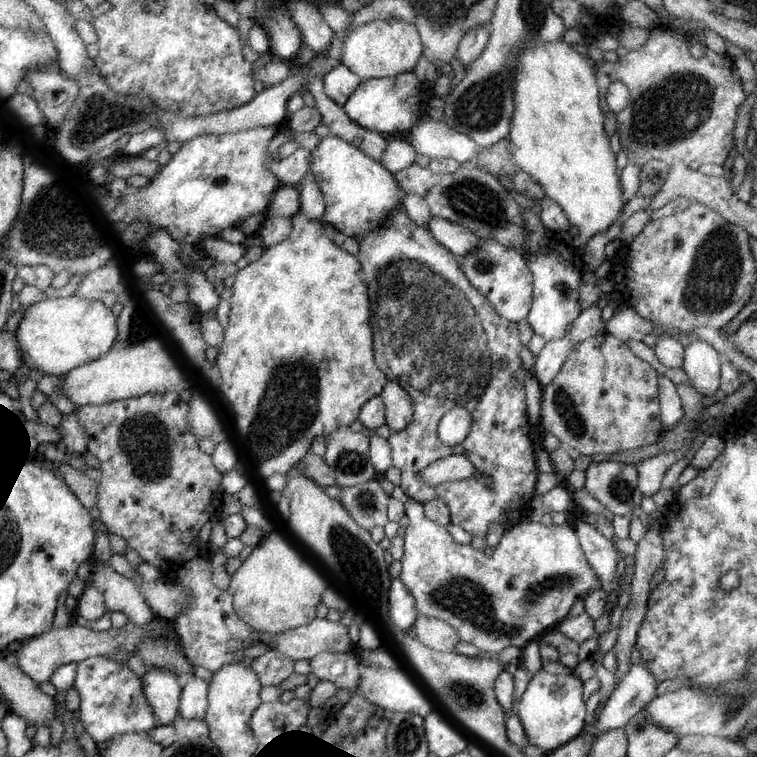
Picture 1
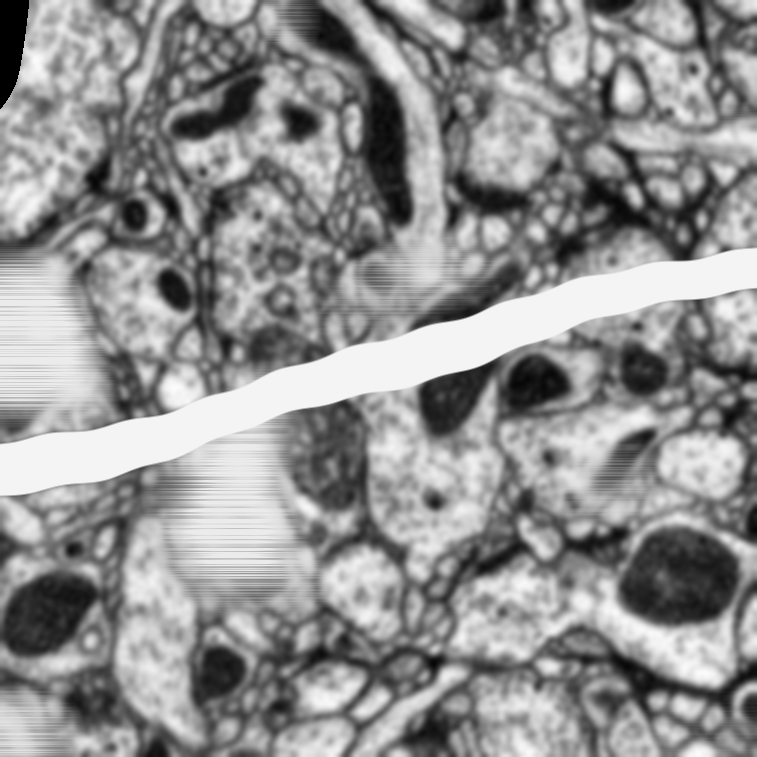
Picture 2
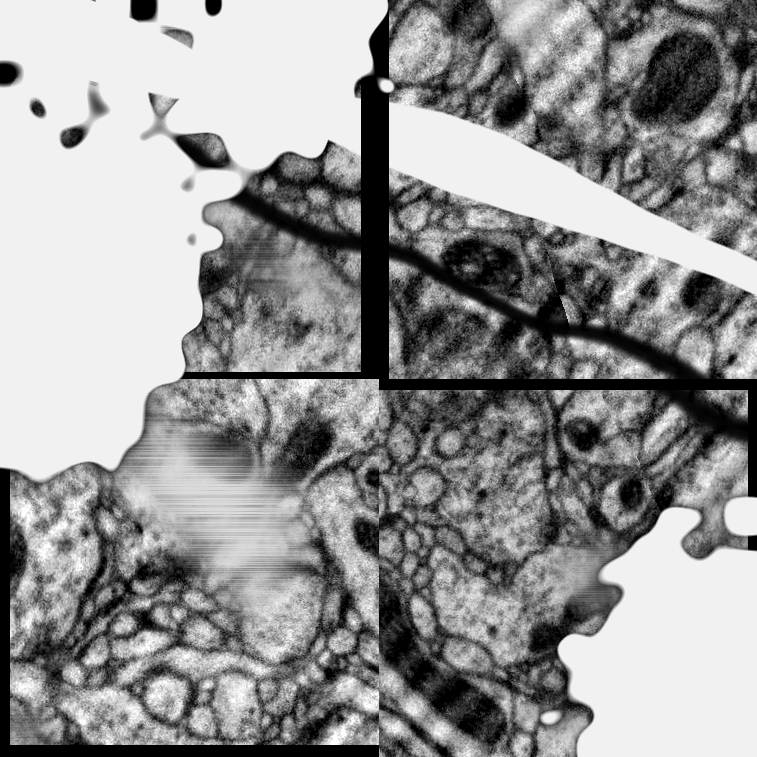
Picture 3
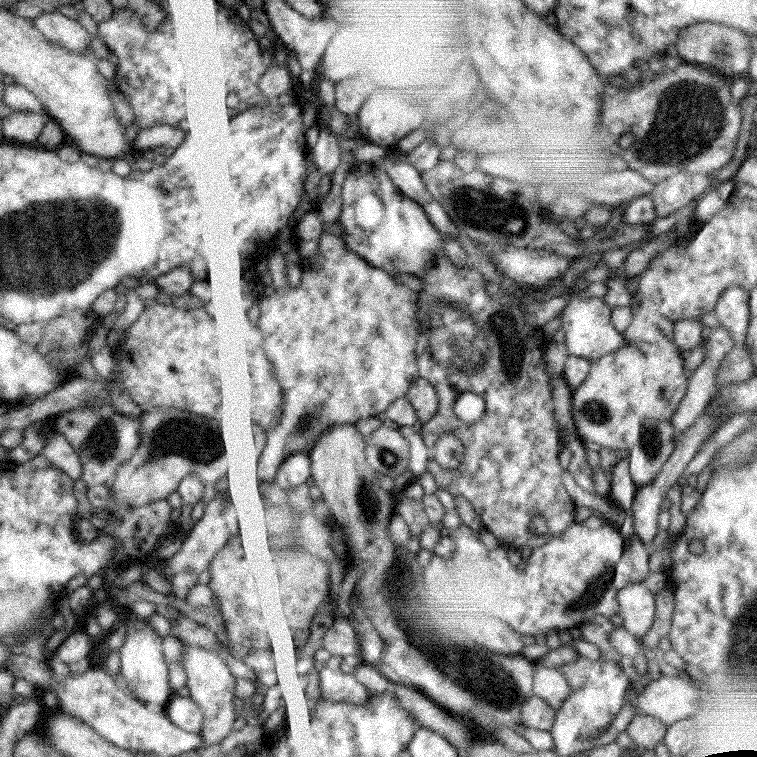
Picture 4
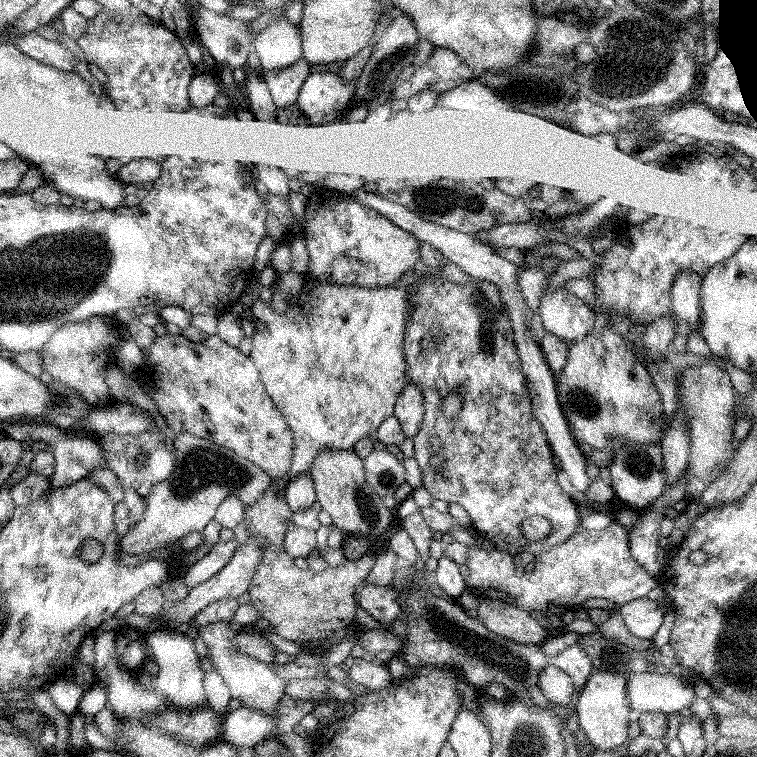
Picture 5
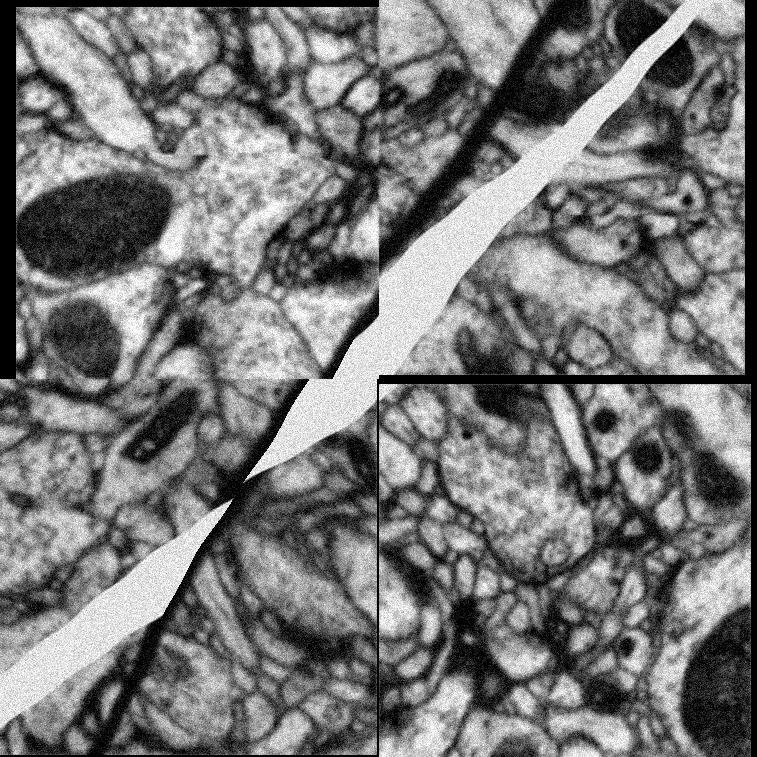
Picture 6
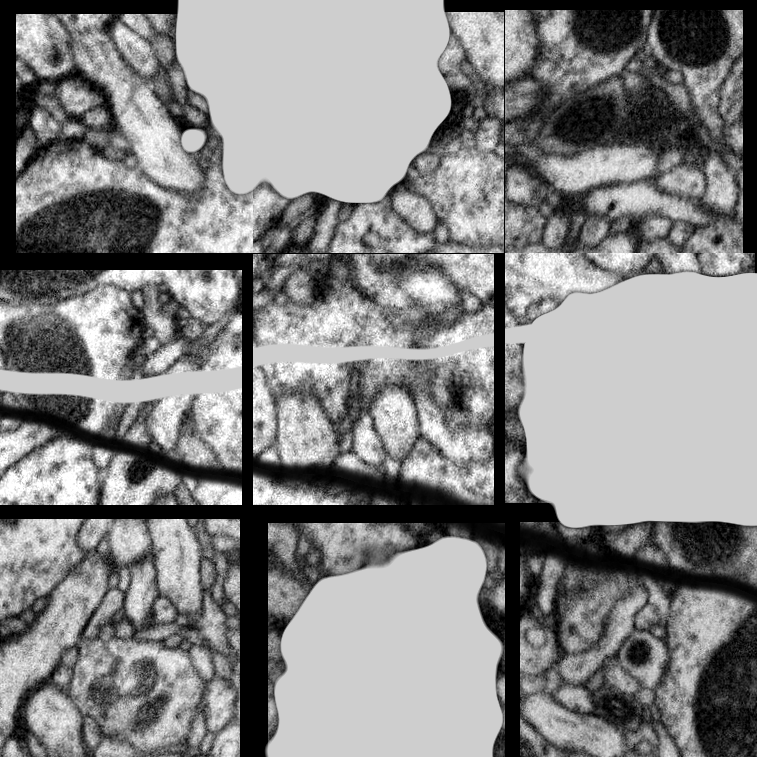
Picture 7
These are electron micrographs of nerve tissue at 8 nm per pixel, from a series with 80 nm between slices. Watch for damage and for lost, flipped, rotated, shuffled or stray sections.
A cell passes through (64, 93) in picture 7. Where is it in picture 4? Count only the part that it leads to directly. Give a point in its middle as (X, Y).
(20, 127)

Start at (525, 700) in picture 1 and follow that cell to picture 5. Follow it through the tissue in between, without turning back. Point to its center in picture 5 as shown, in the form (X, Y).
(603, 712)

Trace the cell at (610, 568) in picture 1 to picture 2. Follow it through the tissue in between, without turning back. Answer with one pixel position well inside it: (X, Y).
(191, 216)

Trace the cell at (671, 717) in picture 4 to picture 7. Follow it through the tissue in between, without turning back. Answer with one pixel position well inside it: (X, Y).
(569, 731)

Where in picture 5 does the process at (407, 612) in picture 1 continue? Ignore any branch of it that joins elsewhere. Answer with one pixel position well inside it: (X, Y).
(448, 576)

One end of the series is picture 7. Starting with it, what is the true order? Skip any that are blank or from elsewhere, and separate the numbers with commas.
7, 6, 5, 4, 3, 2, 1

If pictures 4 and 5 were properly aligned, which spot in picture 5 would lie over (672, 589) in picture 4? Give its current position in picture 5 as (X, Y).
(674, 595)

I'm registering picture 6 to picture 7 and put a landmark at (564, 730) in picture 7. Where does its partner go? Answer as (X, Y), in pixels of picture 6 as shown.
(565, 724)

